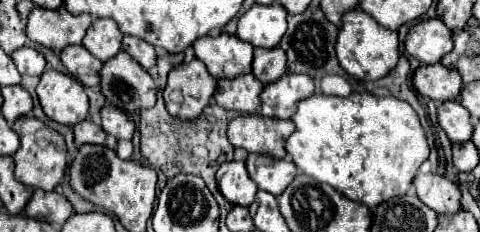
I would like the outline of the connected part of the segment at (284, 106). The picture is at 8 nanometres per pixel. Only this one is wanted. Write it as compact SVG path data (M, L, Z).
M286 73L276 83L268 83L262 91L262 115L290 119L296 113L296 103L314 95L314 79L310 75Z

